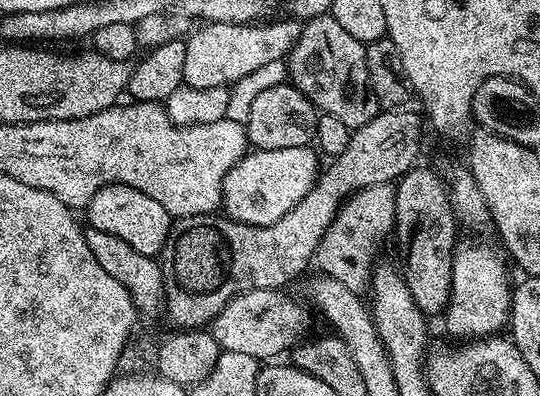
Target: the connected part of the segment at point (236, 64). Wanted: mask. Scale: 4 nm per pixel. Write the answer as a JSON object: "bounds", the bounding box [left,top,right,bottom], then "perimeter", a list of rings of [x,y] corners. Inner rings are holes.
{"bounds":[184,17,303,89],"perimeter":[[[295,17],[287,18],[282,21],[269,20],[244,25],[215,21],[201,24],[185,40],[184,83],[197,89],[211,89],[216,86],[225,88],[267,63],[288,57],[300,37],[303,22]]]}

